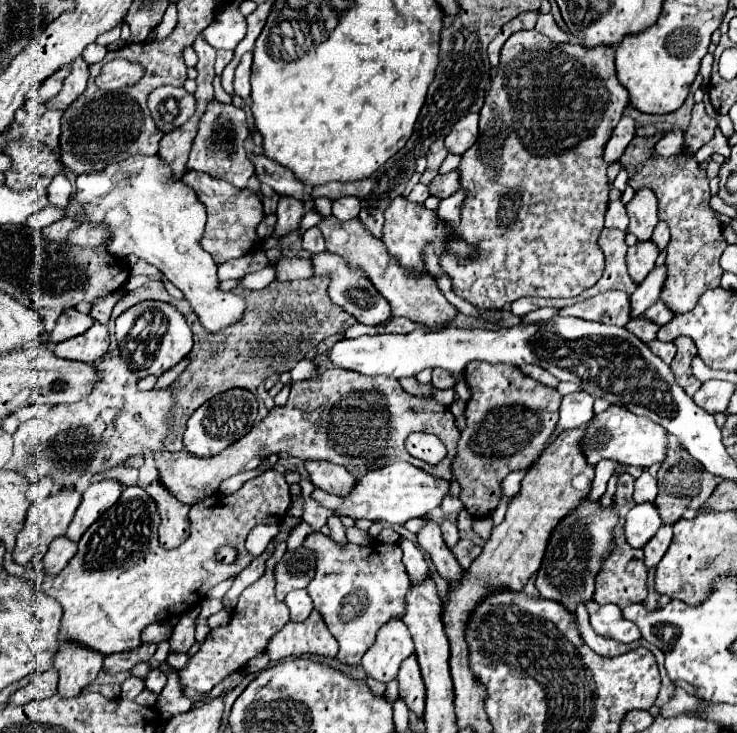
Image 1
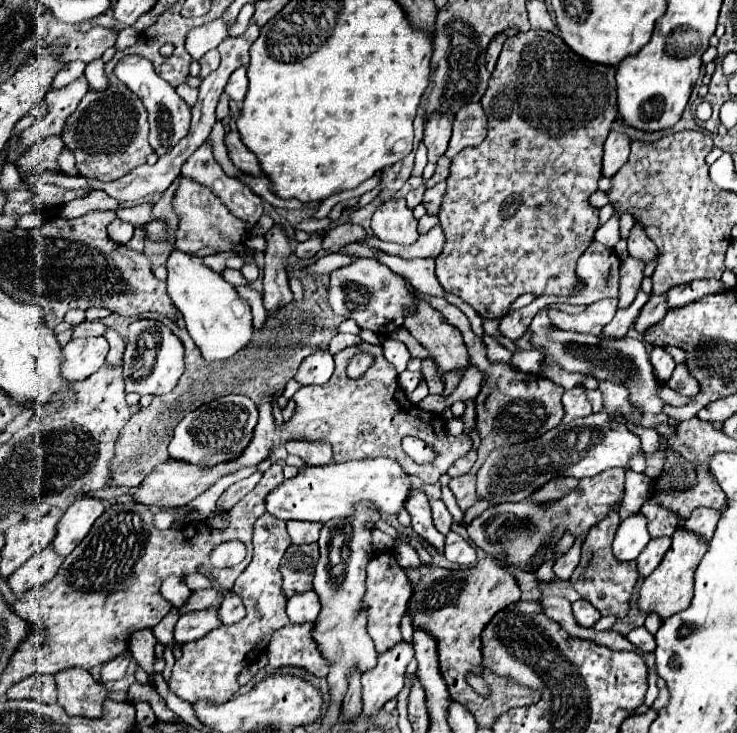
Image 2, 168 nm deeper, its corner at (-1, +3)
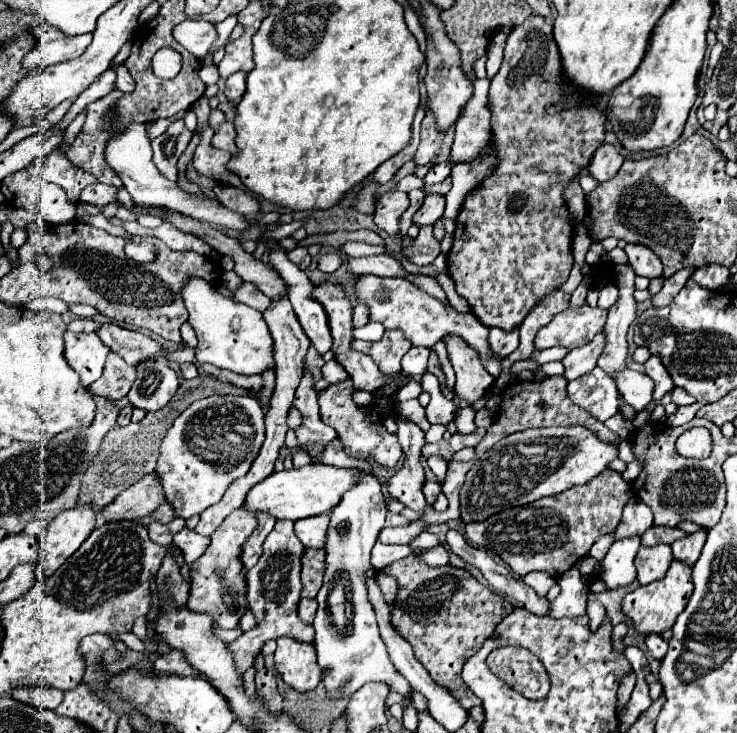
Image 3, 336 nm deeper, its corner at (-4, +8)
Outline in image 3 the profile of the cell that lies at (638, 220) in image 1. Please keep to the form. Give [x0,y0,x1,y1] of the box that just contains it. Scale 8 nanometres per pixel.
[625,245,663,279]

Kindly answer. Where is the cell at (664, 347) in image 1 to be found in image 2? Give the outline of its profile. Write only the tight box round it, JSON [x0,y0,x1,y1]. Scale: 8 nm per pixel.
[650,346,676,382]

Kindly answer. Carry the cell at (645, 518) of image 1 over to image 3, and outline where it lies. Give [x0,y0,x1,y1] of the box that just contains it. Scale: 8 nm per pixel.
[599,537,641,591]

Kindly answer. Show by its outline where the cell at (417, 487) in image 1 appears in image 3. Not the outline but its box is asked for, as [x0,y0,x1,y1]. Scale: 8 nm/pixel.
[243,463,361,521]

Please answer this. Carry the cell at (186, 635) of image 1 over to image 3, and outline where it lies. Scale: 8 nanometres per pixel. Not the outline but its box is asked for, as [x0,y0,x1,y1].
[187,509,257,629]

